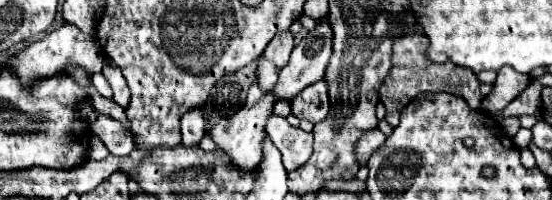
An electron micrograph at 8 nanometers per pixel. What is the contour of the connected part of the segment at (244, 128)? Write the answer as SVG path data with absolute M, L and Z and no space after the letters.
M251 83L249 87L249 93L247 93L247 101L245 105L233 113L231 117L225 117L221 119L215 127L206 130L207 133L211 133L213 141L229 153L231 157L231 163L243 171L249 171L253 169L255 165L259 165L259 157L263 157L263 141L267 137L265 133L265 125L267 125L267 117L271 117L273 113L273 105L275 105L275 93L273 89L269 89L267 93L263 93L263 89L259 89L259 83Z

